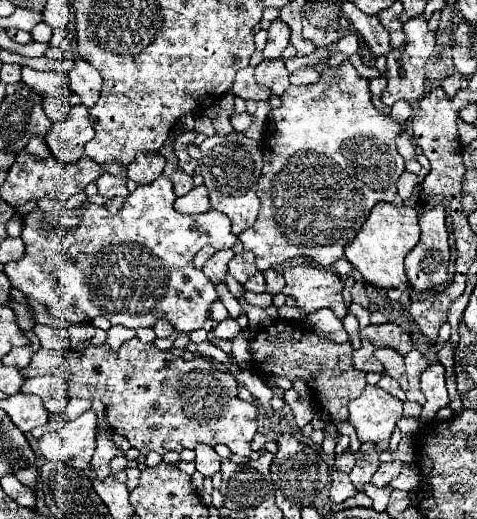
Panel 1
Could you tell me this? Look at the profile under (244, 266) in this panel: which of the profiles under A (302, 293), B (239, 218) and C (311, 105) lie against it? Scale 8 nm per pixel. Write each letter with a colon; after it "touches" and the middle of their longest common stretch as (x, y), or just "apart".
A: apart
B: apart
C: touches (254, 258)

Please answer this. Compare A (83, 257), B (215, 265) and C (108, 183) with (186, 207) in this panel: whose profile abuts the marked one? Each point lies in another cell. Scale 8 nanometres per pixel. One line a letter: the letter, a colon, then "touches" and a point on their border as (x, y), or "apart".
A: touches (188, 213)
B: apart
C: apart

